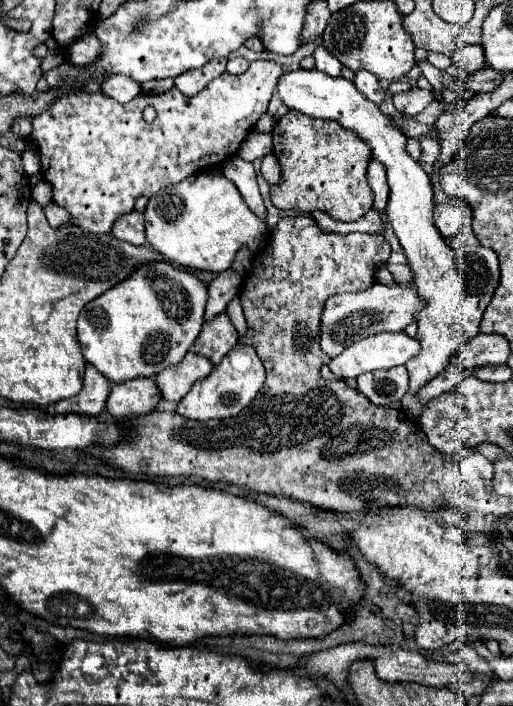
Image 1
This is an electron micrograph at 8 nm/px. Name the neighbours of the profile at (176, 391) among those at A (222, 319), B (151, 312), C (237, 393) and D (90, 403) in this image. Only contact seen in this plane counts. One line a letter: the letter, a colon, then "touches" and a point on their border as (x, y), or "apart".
A: touches (203, 356)
B: touches (173, 364)
C: touches (196, 381)
D: apart

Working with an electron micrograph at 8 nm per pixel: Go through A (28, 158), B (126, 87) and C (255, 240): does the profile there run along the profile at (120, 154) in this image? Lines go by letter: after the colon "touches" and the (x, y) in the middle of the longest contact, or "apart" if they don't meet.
A: touches (38, 157)
B: touches (117, 100)
C: touches (179, 182)

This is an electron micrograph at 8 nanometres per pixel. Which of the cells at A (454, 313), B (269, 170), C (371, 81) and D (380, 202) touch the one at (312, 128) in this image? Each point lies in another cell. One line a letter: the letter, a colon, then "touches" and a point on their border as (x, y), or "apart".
A: touches (338, 126)
B: touches (281, 170)
C: apart
D: touches (369, 184)

